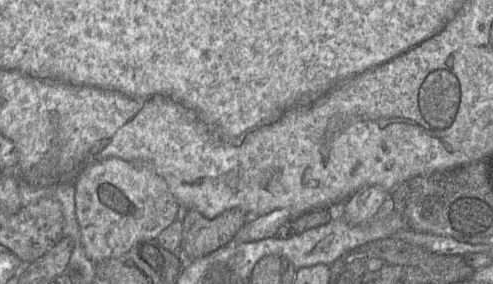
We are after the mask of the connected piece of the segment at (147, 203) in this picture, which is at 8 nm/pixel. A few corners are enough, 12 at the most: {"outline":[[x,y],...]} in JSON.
{"outline":[[107,158],[74,186],[94,264],[157,239],[178,218],[166,181]]}

